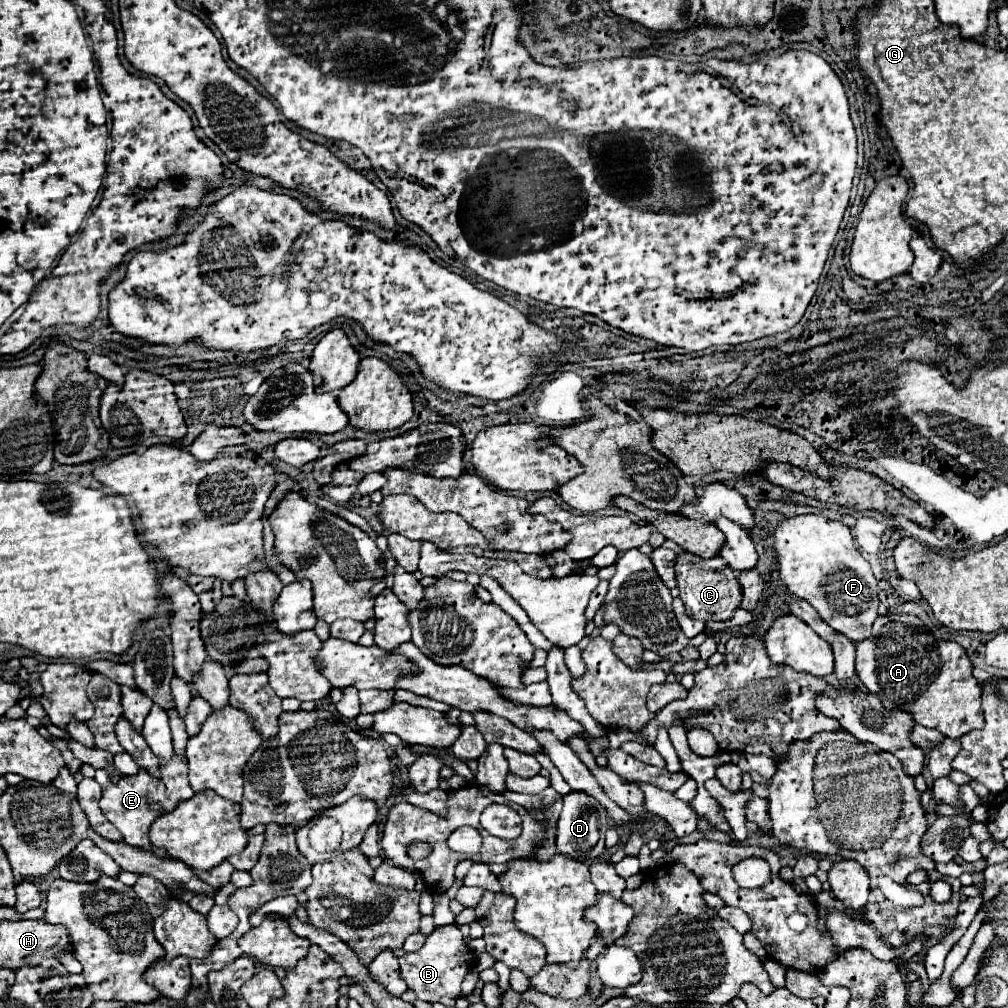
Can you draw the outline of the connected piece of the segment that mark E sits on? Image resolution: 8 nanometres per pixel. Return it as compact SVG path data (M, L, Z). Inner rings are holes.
M174 754L170 762L160 762L160 778L154 778L152 774L146 774L142 768L138 770L138 774L134 776L122 776L116 784L110 782L104 790L102 786L102 800L100 800L100 808L104 812L104 816L120 830L122 838L126 844L130 846L140 846L144 850L150 850L150 852L164 852L164 850L158 850L150 844L148 840L148 828L150 824L164 812L170 812L176 808L176 804L180 800L186 800L186 798L192 798L194 790L188 782L188 766L186 766L186 758L184 756L178 756ZM152 804L160 804L162 810L156 812L152 810Z

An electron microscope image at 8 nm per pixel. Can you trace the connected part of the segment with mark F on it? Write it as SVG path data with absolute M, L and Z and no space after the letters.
M820 512L784 518L774 528L774 554L776 554L776 568L780 580L794 596L804 598L808 604L812 604L828 626L848 636L852 642L860 642L872 634L870 628L878 616L876 578L870 570L870 564L856 550L850 528L846 524L842 524L840 520L838 522L830 520Z

